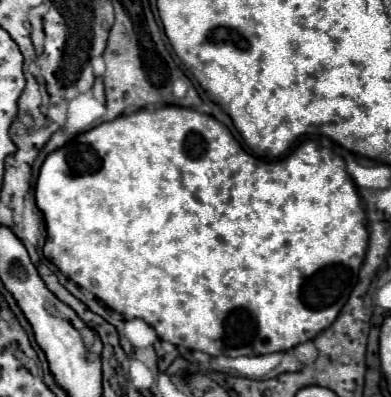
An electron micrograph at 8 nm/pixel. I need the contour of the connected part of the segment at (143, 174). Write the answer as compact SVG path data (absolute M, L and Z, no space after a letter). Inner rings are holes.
M183 106L137 110L133 114L117 116L111 122L103 122L87 132L81 132L65 146L51 152L43 162L35 184L37 208L43 212L43 218L47 216L47 242L43 246L43 254L65 276L73 278L81 288L93 292L125 320L145 320L161 340L167 340L175 346L201 350L211 356L259 356L291 350L301 342L313 340L317 332L329 328L329 324L333 324L339 310L347 302L353 286L357 284L359 264L365 258L369 238L357 186L345 168L345 160L331 148L321 146L317 140L309 138L301 142L283 160L265 162L247 154L225 124L217 120L213 128L205 128L205 120L215 118ZM193 132L205 132L205 140L201 140L201 144L193 144Z

